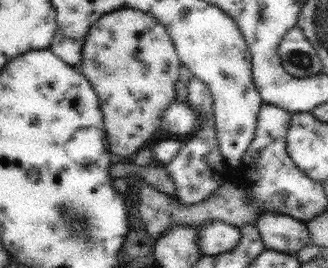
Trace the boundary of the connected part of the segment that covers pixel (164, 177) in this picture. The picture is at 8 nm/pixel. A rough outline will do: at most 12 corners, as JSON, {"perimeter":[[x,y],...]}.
{"perimeter":[[115,162],[111,178],[143,176],[161,194],[175,196],[175,184],[165,168]]}

